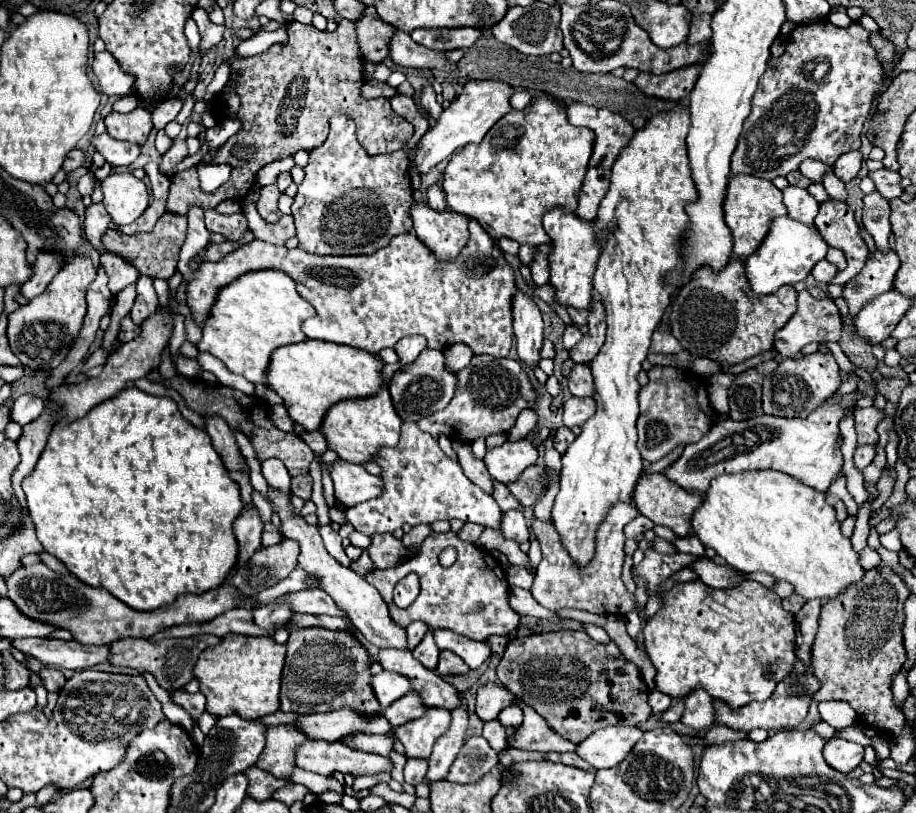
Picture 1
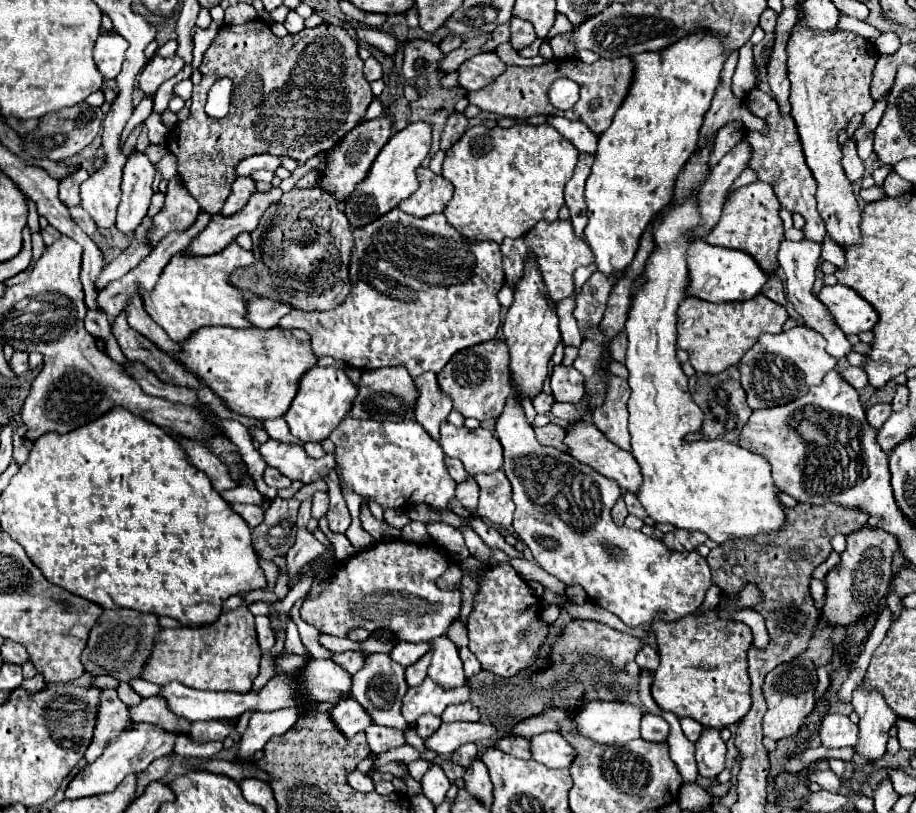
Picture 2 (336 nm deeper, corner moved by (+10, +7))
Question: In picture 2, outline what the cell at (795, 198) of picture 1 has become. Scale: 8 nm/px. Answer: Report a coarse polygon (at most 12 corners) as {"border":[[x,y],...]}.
{"border":[[784,240],[778,264],[788,300],[808,328],[818,330],[832,356],[852,352],[812,294],[820,244]]}

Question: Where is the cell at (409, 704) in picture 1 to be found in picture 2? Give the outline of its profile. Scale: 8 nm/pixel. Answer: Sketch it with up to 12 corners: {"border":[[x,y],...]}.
{"border":[[354,698],[330,712],[334,724],[352,738],[372,726],[370,714]]}

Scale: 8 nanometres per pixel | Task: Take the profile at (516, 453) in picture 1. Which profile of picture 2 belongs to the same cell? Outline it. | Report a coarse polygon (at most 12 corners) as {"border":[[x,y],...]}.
{"border":[[440,428],[446,456],[468,474],[502,468],[498,438],[484,428]]}

